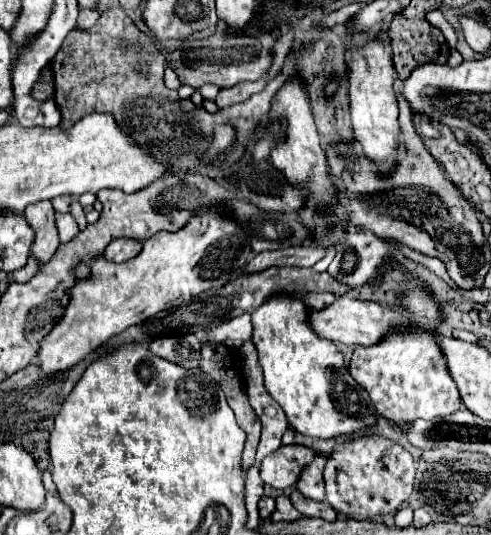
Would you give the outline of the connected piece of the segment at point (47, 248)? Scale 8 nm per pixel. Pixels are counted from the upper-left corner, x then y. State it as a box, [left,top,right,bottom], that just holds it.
[24,200,60,264]

